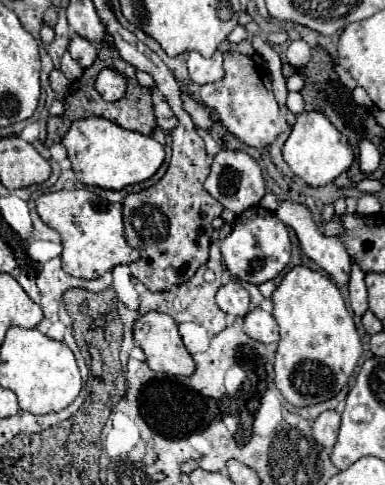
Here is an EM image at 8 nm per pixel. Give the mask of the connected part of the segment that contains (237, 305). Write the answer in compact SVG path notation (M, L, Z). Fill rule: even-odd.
M230 280L228 284L224 284L224 286L218 288L218 292L216 292L216 304L220 306L222 312L232 314L236 318L246 316L246 312L250 310L248 292L236 280Z

